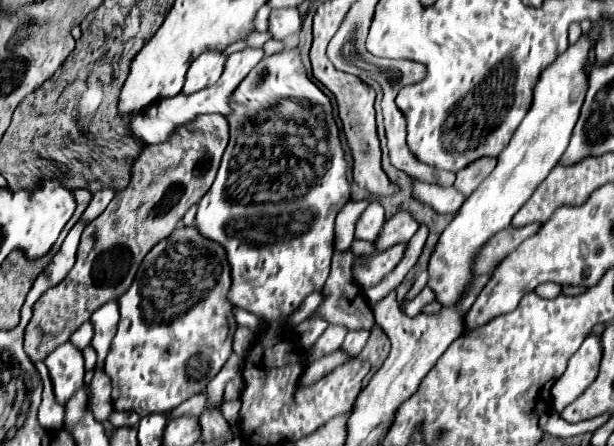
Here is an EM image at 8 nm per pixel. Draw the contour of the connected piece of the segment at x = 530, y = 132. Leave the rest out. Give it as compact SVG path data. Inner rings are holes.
M597 29L589 31L589 37L581 37L575 45L571 45L563 55L555 59L539 77L535 87L535 97L529 113L525 115L523 123L515 131L511 143L503 149L497 157L497 167L493 173L477 187L473 195L469 195L443 231L431 261L429 261L429 287L435 293L435 299L441 305L453 305L469 285L473 277L473 259L481 251L481 247L501 229L505 229L513 215L525 205L525 201L533 195L539 183L551 173L551 169L559 163L561 155L569 145L569 137L573 125L577 123L579 109L583 105L587 93L587 77L583 73L583 65L587 63L589 47L595 45Z

